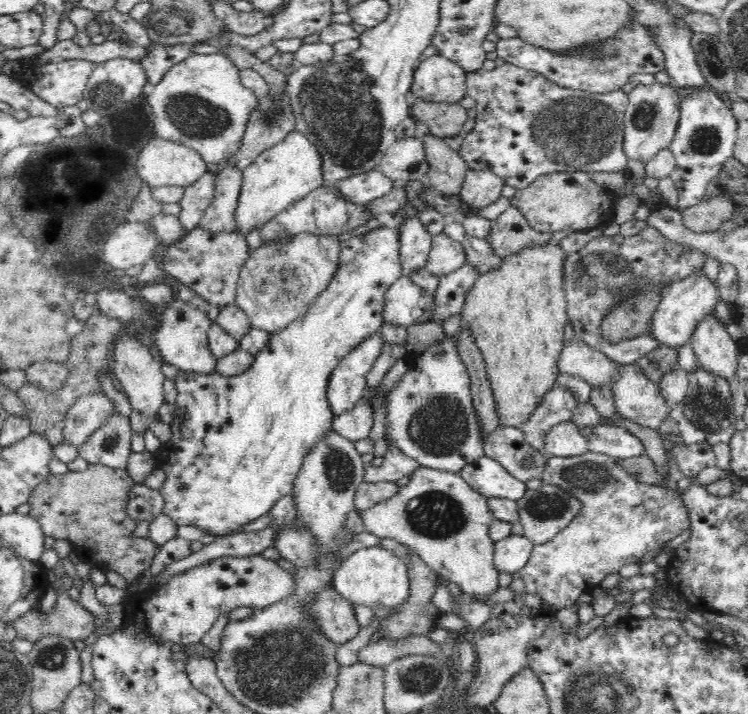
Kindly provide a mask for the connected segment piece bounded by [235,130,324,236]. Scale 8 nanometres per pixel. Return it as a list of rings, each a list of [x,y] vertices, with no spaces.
[[[296,130],[282,142],[266,148],[254,162],[244,168],[238,208],[236,208],[237,230],[245,236],[254,228],[262,228],[273,216],[286,210],[291,204],[302,200],[310,192],[324,185],[322,178],[322,157],[316,145],[306,135]]]

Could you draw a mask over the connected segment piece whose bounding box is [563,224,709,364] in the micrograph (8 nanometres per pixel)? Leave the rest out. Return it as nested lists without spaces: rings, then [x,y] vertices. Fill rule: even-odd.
[[[647,226],[634,236],[604,236],[603,229],[596,230],[596,238],[592,238],[578,252],[569,252],[564,263],[564,288],[567,298],[567,317],[572,324],[576,338],[593,349],[602,351],[618,364],[635,364],[645,354],[652,352],[660,345],[648,332],[630,340],[611,343],[600,339],[602,318],[612,312],[619,299],[613,294],[629,295],[637,289],[641,280],[643,284],[661,284],[667,289],[674,280],[684,280],[694,272],[700,272],[702,266],[709,263],[706,253],[666,238],[652,226]]]

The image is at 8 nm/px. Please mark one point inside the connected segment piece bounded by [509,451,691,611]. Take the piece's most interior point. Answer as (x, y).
(621, 519)

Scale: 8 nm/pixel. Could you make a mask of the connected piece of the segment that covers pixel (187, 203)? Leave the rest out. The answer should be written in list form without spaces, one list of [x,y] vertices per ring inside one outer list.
[[[206,171],[202,178],[198,178],[194,184],[184,187],[184,196],[180,200],[182,212],[178,216],[185,233],[199,226],[206,208],[212,204],[216,194],[216,173]]]

